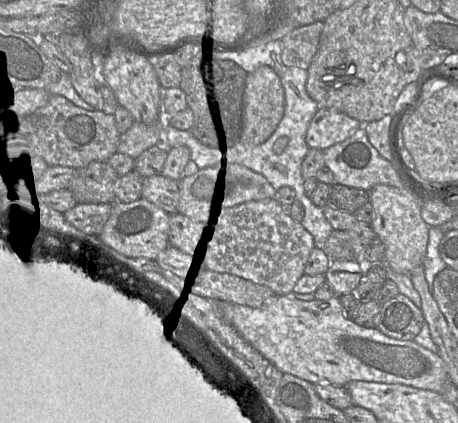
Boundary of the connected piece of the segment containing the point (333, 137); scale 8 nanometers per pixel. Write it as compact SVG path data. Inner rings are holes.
M319 107L309 124L306 143L309 148L326 150L346 140L361 126L362 123L343 112Z

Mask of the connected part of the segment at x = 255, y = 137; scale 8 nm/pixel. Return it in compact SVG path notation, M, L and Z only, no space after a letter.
M263 65L248 73L243 93L242 117L243 128L240 138L242 144L260 145L265 142L277 128L284 114L285 93L281 80L269 66Z

